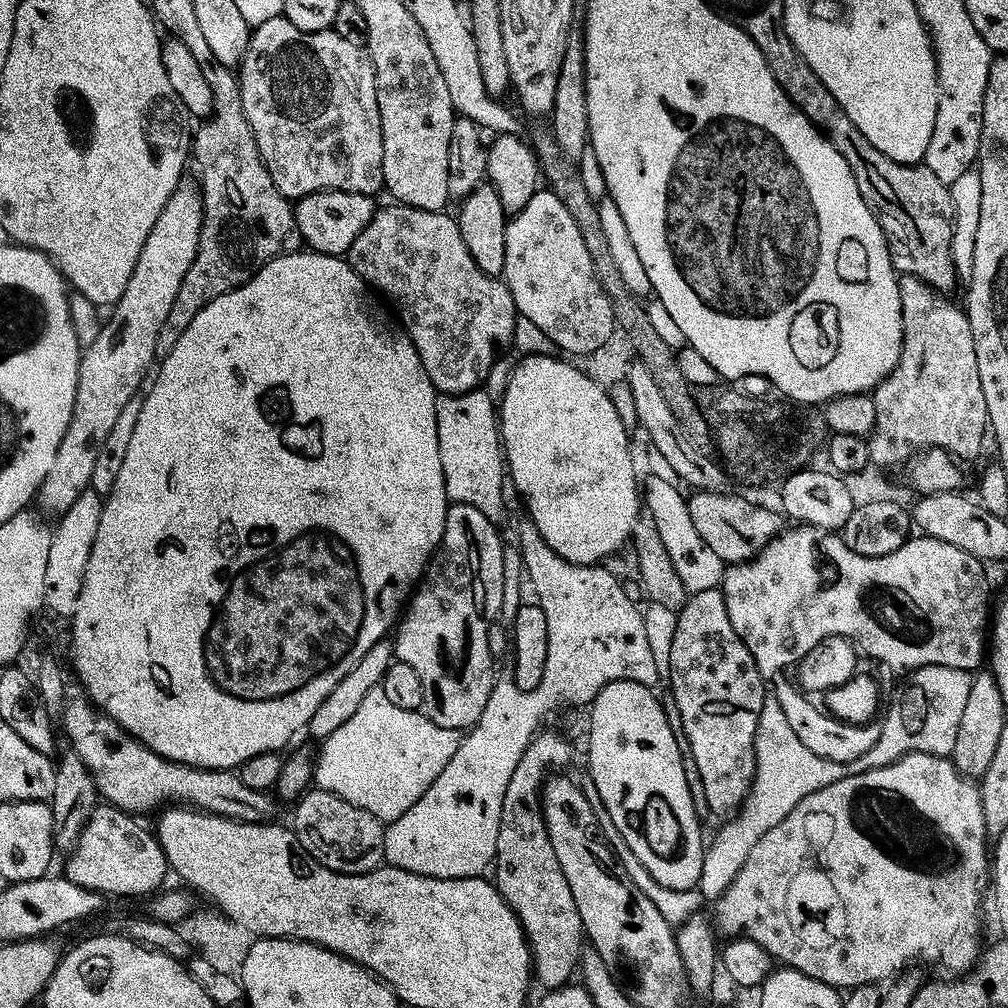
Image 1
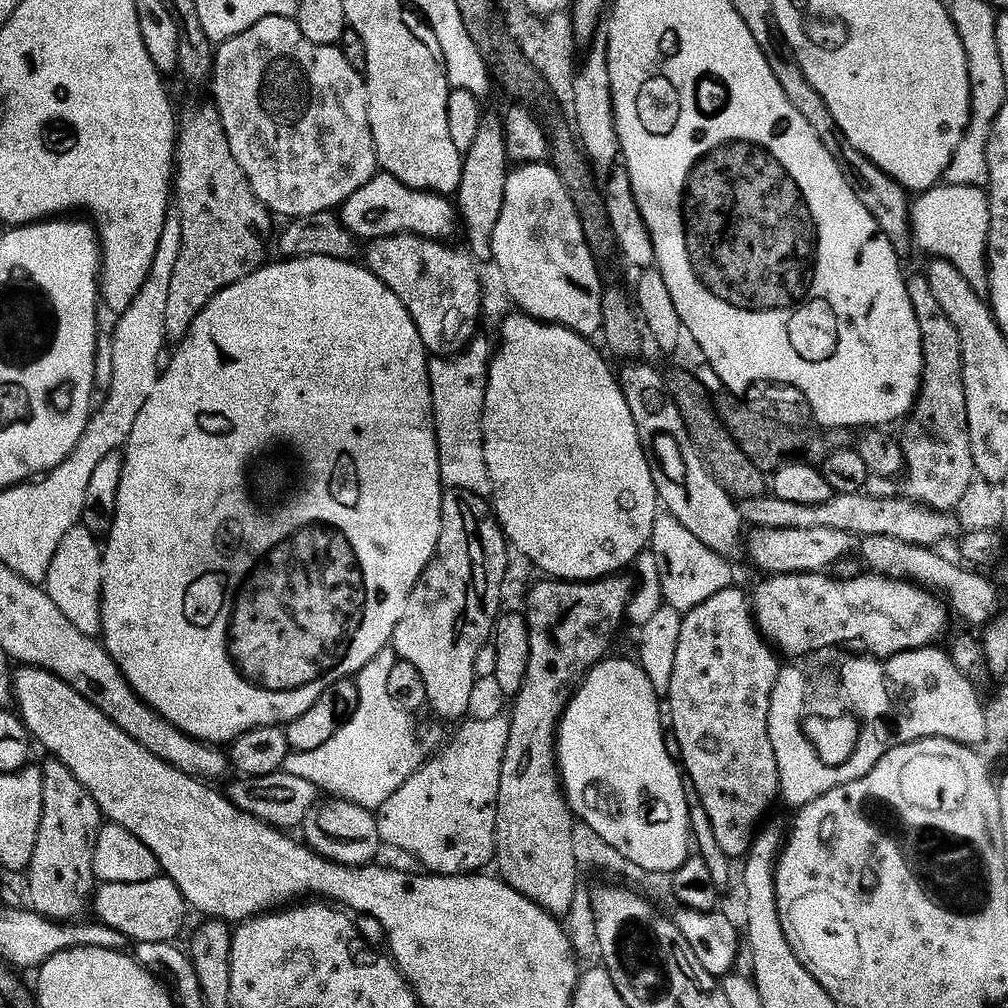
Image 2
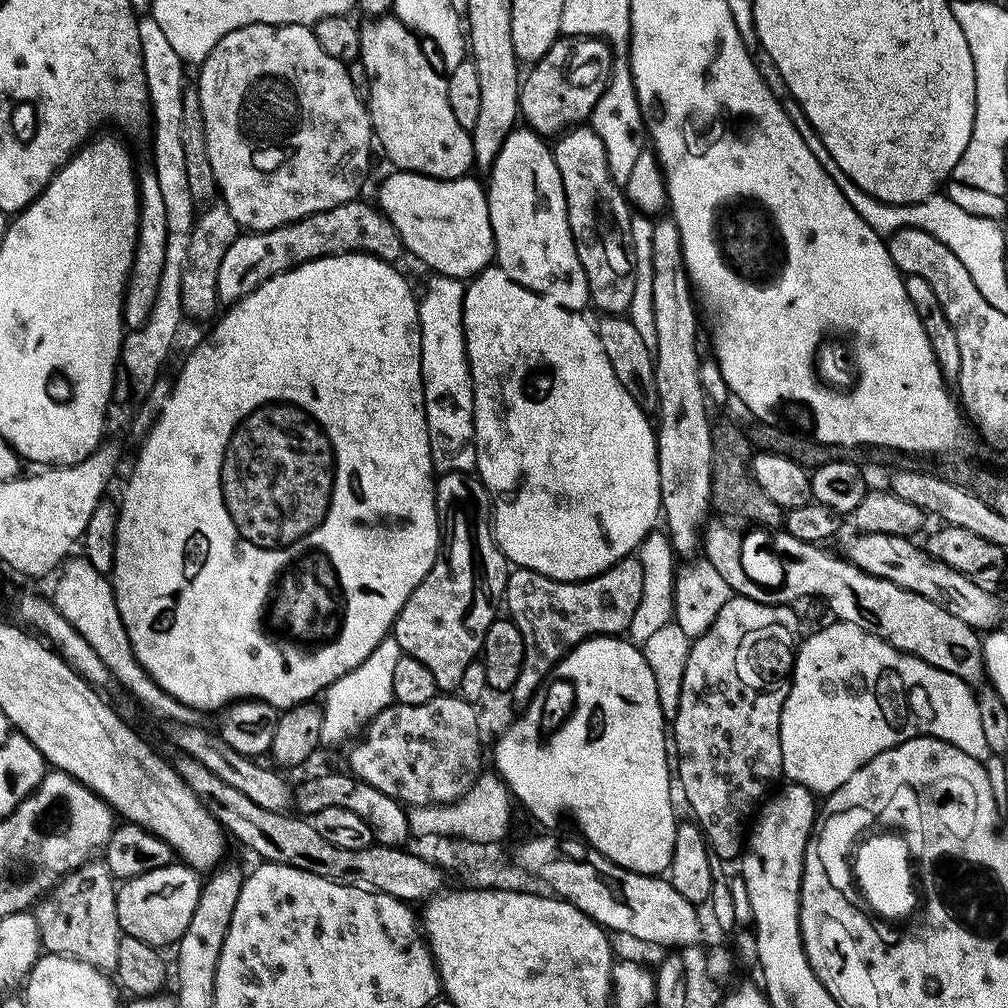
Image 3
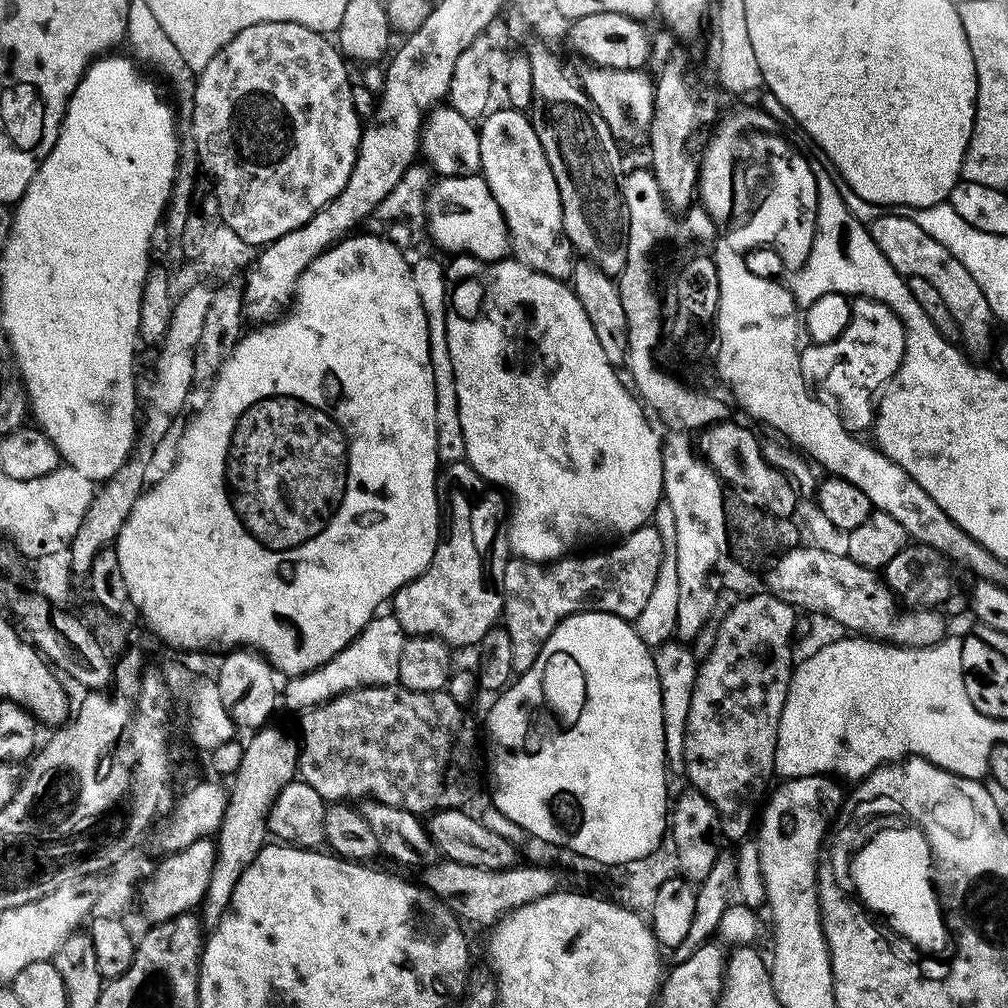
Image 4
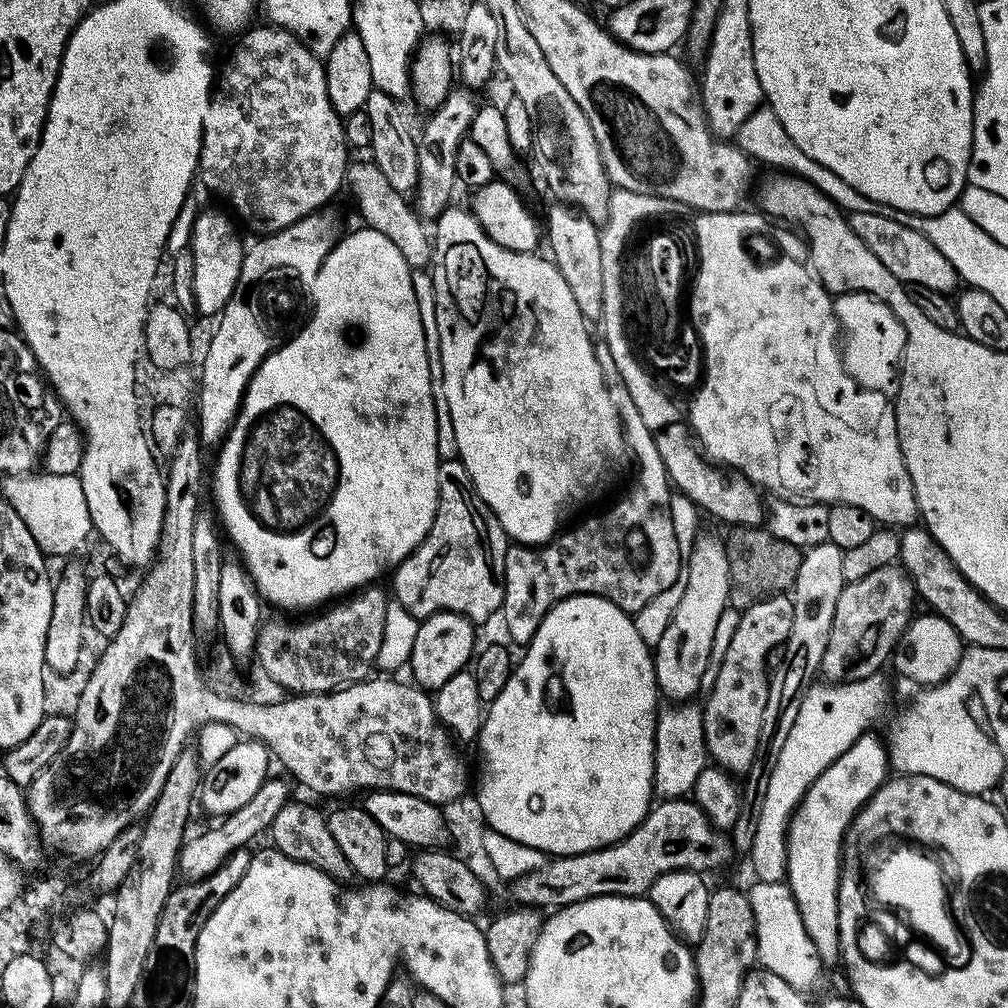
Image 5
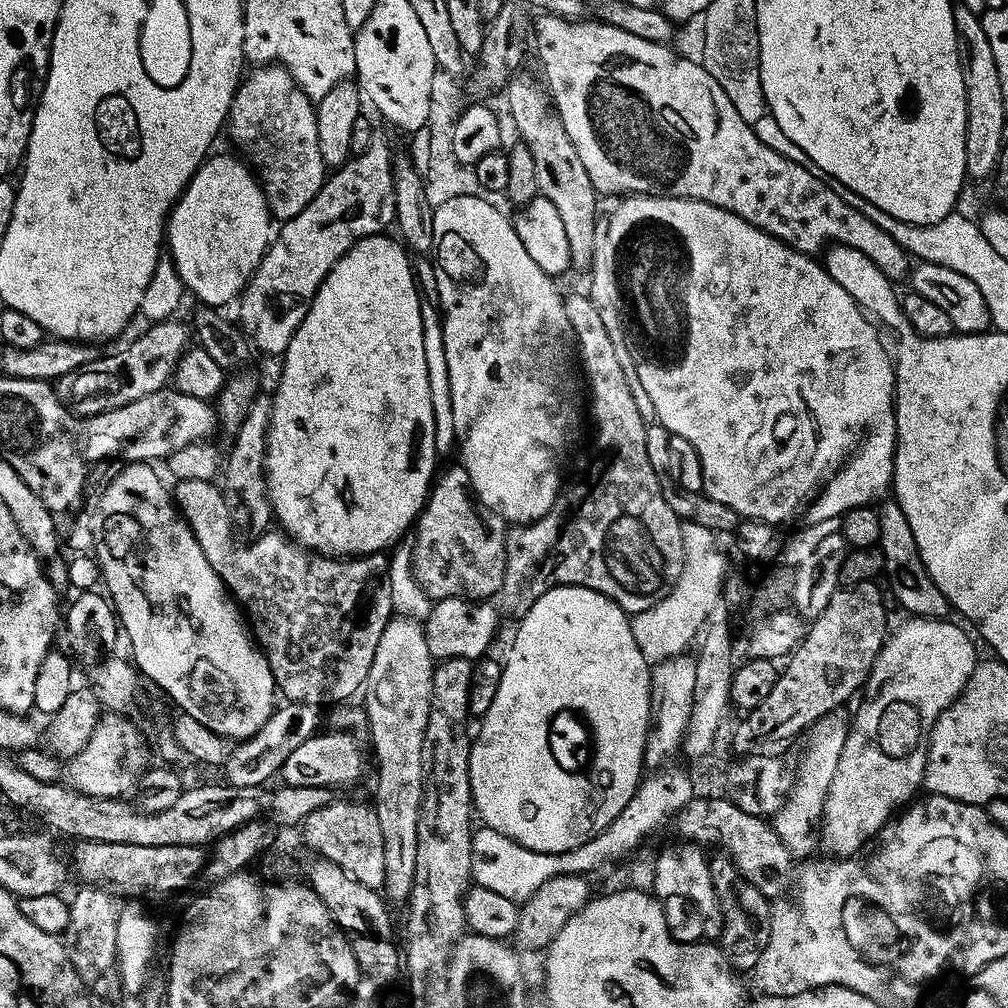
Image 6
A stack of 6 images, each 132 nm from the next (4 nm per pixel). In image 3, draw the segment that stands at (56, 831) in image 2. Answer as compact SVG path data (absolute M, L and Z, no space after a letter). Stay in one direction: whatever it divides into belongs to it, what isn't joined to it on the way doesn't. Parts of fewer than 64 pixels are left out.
M93 858L87 864L83 864L80 868L75 868L70 874L63 876L60 883L54 885L50 891L40 897L34 908L43 951L54 956L73 956L76 960L94 966L99 972L115 973L118 966L119 940L122 935L116 913L117 887L118 884L112 871L100 858Z

